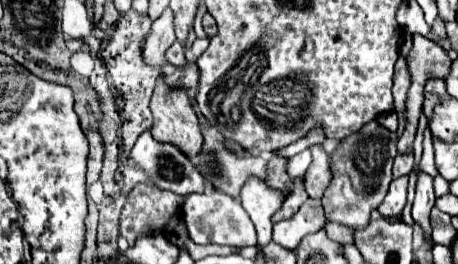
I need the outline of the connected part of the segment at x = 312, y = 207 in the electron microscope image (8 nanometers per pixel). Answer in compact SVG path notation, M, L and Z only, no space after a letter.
M307 200L293 218L281 220L273 228L273 242L283 248L297 248L305 234L317 232L327 222L321 200Z

